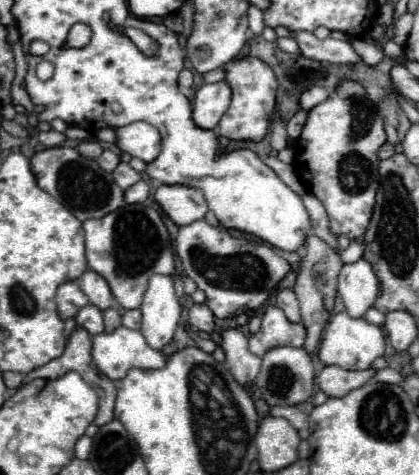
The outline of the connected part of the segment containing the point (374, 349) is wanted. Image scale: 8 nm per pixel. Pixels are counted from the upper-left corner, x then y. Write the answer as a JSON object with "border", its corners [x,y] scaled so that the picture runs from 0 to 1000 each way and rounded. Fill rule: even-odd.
{"border":[[[826,657],[797,661],[788,678],[778,682],[778,695],[768,703],[768,720],[759,733],[759,754],[773,771],[811,771],[821,779],[874,779],[883,766],[916,745],[916,707],[912,691],[878,682],[869,669],[840,669]]]}

